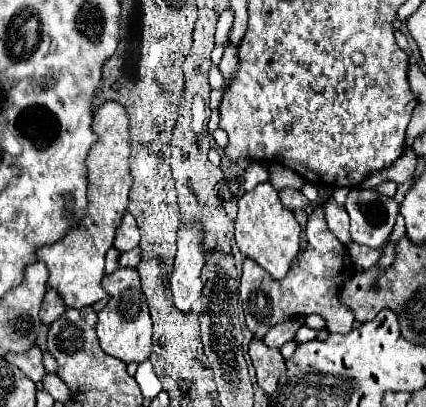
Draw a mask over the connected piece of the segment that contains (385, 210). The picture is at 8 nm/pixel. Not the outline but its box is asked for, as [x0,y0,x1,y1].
[346,189,396,247]

